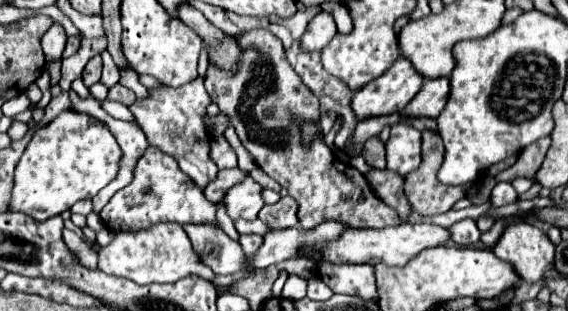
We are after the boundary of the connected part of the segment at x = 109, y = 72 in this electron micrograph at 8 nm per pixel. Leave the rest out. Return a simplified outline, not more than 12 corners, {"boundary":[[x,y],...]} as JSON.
{"boundary":[[103,51],[103,77],[107,87],[119,83],[119,69],[113,57]]}

